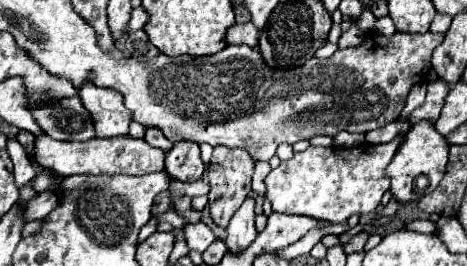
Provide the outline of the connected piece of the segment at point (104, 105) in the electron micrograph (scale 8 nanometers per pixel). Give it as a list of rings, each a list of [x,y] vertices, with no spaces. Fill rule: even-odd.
[[[84,84],[78,92],[84,108],[94,120],[94,130],[98,138],[128,136],[128,126],[132,122],[130,112],[122,104],[122,96],[108,88],[96,88],[94,84]]]

